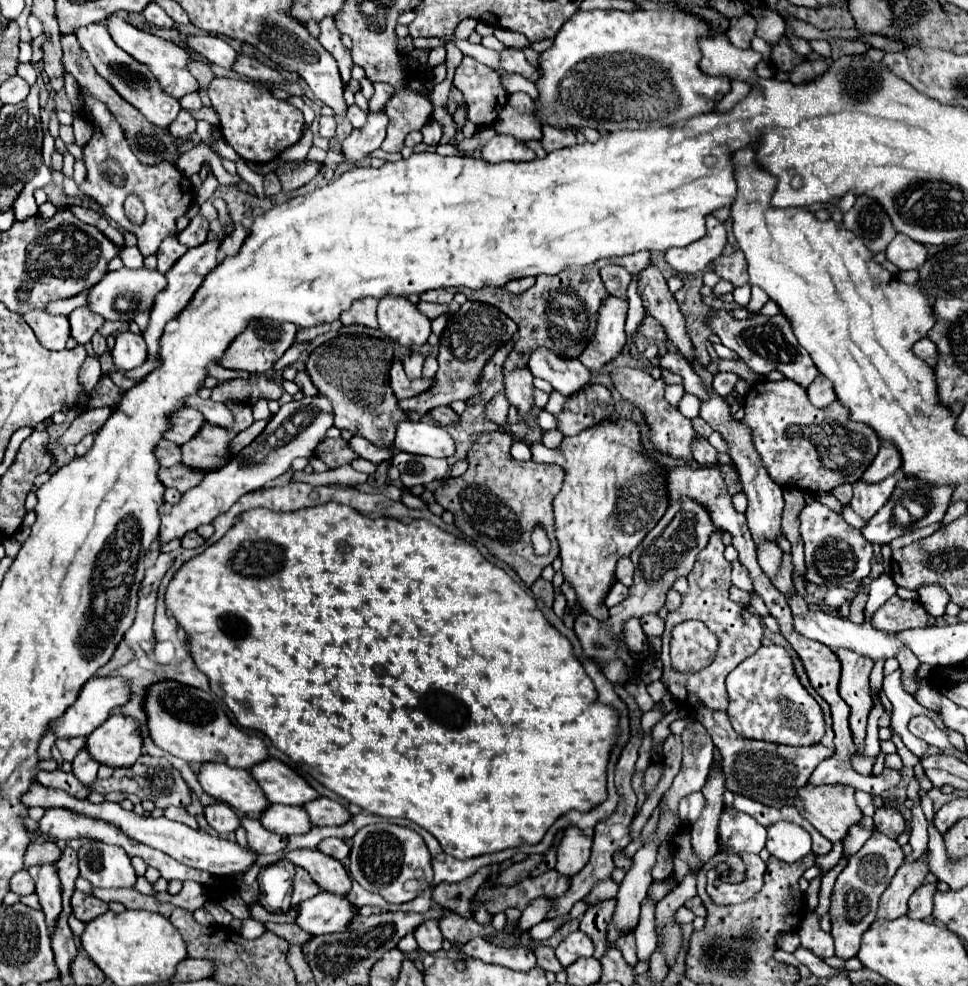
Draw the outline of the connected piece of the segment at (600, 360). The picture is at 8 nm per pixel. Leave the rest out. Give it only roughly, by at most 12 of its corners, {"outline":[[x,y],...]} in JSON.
{"outline":[[603,300],[597,330],[579,354],[587,368],[601,368],[627,342],[627,300]]}

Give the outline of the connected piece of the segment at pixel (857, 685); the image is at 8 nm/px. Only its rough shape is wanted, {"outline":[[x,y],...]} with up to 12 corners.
{"outline":[[847,648],[839,694],[849,704],[857,754],[863,754],[867,716],[873,708],[873,660]]}

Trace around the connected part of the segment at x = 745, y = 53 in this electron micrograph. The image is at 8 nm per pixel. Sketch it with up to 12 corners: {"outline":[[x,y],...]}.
{"outline":[[725,34],[699,40],[705,74],[755,86],[761,54],[731,46]]}

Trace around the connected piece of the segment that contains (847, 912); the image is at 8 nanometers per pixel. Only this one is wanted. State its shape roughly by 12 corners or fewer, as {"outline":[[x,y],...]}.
{"outline":[[873,832],[837,876],[835,954],[857,956],[901,846]]}

